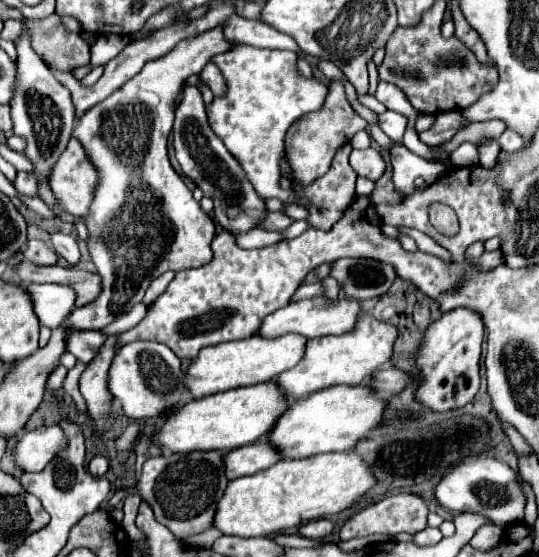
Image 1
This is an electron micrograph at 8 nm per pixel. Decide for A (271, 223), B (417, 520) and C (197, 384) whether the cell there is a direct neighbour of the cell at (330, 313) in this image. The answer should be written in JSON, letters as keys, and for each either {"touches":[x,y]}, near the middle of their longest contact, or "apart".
{"A":"apart","B":"apart","C":{"touches":[282,335]}}

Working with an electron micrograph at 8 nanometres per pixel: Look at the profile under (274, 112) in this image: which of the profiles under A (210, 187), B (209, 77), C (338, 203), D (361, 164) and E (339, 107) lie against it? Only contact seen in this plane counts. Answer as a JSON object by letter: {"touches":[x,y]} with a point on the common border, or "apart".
{"A":{"touches":[232,154]},"B":{"touches":[223,79]},"C":{"touches":[300,197]},"D":"apart","E":{"touches":[302,115]}}

